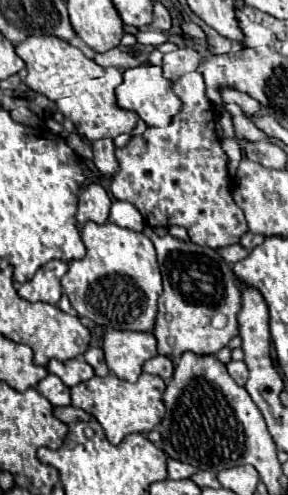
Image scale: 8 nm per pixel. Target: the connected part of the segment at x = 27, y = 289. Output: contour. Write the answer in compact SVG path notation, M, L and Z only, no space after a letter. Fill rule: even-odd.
M49 261L43 265L35 277L19 287L19 295L31 303L35 301L45 301L55 305L61 297L61 277L67 273L67 263L65 261Z

